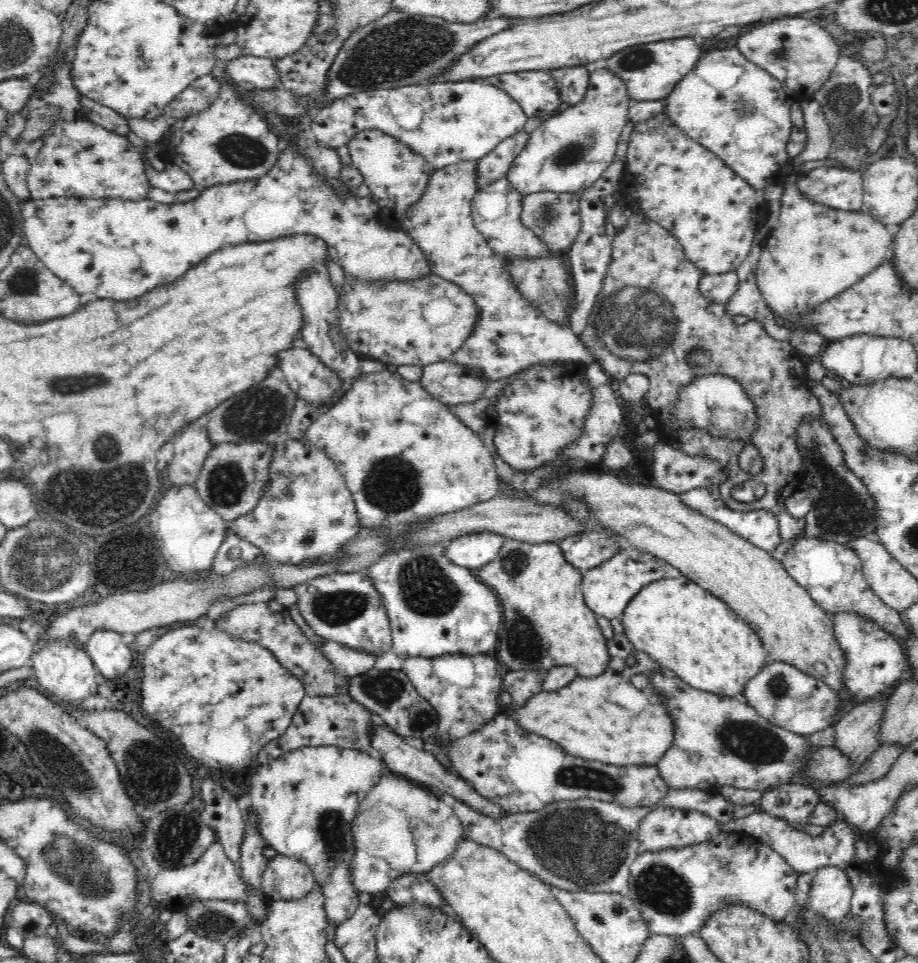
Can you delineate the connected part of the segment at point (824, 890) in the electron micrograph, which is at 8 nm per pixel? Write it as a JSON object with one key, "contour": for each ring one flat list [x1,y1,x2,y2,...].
{"contour":[[824,866,815,872,809,899,811,908,830,925,840,924,850,913,853,888,843,867]]}

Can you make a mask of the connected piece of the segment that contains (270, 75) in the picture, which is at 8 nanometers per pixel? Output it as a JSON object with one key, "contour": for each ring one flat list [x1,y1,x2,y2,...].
{"contour":[[240,56,227,63,229,78,245,91,282,86,272,59]]}

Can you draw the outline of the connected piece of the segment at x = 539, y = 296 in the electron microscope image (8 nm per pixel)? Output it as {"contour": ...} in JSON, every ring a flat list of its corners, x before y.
{"contour":[[543,257,540,259,506,259,506,271,516,283,518,291,532,303,534,309,546,315,550,321,560,326,568,326,569,310,573,306,573,289,568,284,570,275,562,264,562,258]]}

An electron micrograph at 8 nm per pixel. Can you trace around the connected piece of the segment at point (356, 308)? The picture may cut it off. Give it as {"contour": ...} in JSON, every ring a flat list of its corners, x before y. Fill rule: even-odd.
{"contour":[[434,273,409,281,362,281,346,274,345,282,339,292,337,309,339,312,337,328,341,333,341,339,345,339,350,350,353,350,360,360,376,360,378,363,394,364,394,366,407,364,424,367,440,360,451,360,475,329,479,317,479,308,473,296,466,294,456,283],[438,298,452,300,456,310,448,324,434,326,430,318,424,320,424,306,428,306,432,300]]}

